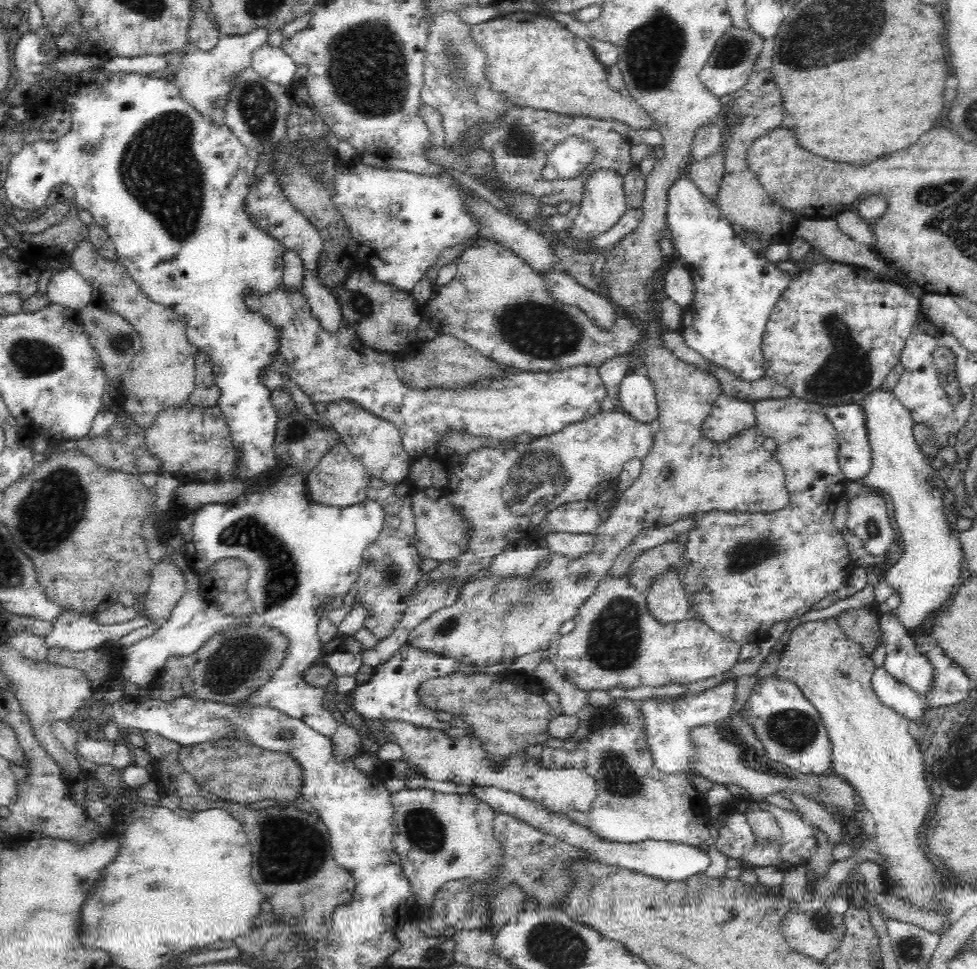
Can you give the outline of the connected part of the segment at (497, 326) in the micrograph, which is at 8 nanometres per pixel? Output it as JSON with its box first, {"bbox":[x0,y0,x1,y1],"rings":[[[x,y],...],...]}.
{"bbox":[421,238,646,372],"rings":[[[476,238],[462,251],[453,282],[434,289],[421,305],[421,315],[426,324],[438,325],[440,333],[448,334],[478,351],[482,356],[494,359],[501,366],[520,372],[558,372],[574,366],[602,366],[609,358],[630,350],[641,352],[646,348],[642,330],[637,323],[622,312],[616,312],[609,327],[600,327],[582,309],[556,300],[544,280],[524,260],[500,245]]]}

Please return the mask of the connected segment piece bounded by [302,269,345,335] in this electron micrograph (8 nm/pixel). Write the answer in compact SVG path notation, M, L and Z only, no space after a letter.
M306 269L302 295L306 297L311 315L320 323L324 333L338 335L340 326L345 324L340 305L330 289L320 282L316 272Z

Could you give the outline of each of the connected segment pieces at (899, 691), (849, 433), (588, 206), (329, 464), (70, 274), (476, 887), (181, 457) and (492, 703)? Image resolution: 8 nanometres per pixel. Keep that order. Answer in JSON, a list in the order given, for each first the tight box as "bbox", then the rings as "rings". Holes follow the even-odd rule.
[{"bbox":[871,666,924,724],"rings":[[[884,666],[876,667],[871,678],[872,689],[884,707],[920,724],[924,718],[922,698],[910,686],[893,678]]]},{"bbox":[825,406,872,483],"rings":[[[831,406],[825,412],[837,432],[838,464],[846,483],[864,480],[871,469],[872,455],[861,407]]]},{"bbox":[568,167,627,241],"rings":[[[598,167],[593,170],[581,186],[581,196],[580,214],[576,216],[572,228],[568,230],[573,240],[584,241],[602,232],[608,232],[627,212],[623,176],[612,167]]]},{"bbox":[307,438,371,509],"rings":[[[342,438],[325,452],[320,462],[308,473],[307,484],[313,499],[320,505],[339,506],[341,509],[362,503],[367,499],[371,474],[350,452]]]},{"bbox":[47,267,95,312],"rings":[[[71,267],[58,271],[49,280],[47,295],[52,304],[59,304],[71,312],[78,312],[95,300],[89,282]]]},{"bbox":[391,788,506,937],"rings":[[[402,788],[391,794],[391,803],[394,807],[392,816],[393,835],[391,845],[394,852],[400,856],[398,864],[404,876],[408,878],[412,891],[409,902],[415,903],[416,922],[422,933],[429,937],[438,937],[446,933],[456,932],[466,928],[484,928],[492,916],[492,897],[488,897],[488,890],[498,880],[502,868],[504,868],[504,856],[506,849],[502,841],[494,834],[494,818],[496,811],[482,799],[478,799],[471,792],[442,793],[434,792],[430,788]],[[468,881],[471,899],[467,902],[467,916],[461,923],[456,924],[448,932],[441,932],[432,928],[432,905],[436,900],[438,890],[448,882]]]},{"bbox":[146,404,235,483],"rings":[[[185,404],[167,408],[160,411],[157,419],[146,429],[146,445],[154,455],[162,459],[160,467],[164,472],[189,483],[231,480],[235,448],[225,416],[218,405],[206,408]]]},{"bbox":[419,671,562,770],"rings":[[[454,671],[440,678],[420,683],[419,702],[432,712],[444,711],[467,721],[469,734],[482,743],[486,758],[498,770],[510,757],[525,754],[526,747],[548,742],[549,723],[562,711],[554,708],[540,694],[526,692],[524,678],[512,674],[465,673]]]}]

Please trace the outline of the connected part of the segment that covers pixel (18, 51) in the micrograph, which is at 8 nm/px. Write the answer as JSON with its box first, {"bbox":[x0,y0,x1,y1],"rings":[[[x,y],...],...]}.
{"bbox":[12,28,56,75],"rings":[[[40,28],[38,34],[28,32],[16,42],[14,54],[12,54],[12,62],[16,70],[24,74],[38,75],[45,70],[46,66],[52,66],[56,62],[53,58],[44,56],[41,51],[41,40],[48,36],[45,28]]]}

